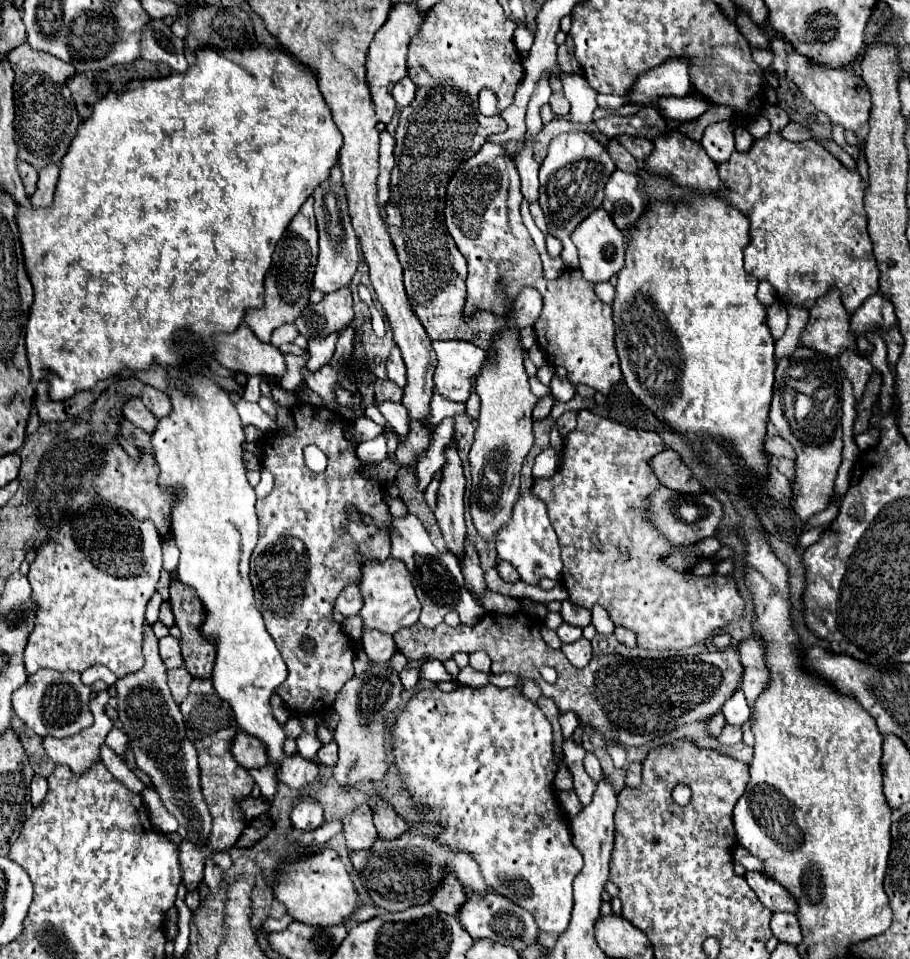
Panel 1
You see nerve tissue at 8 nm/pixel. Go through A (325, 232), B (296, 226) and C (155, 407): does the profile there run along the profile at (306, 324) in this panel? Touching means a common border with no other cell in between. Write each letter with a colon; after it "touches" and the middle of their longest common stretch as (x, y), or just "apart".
A: touches (337, 289)
B: touches (301, 312)
C: apart

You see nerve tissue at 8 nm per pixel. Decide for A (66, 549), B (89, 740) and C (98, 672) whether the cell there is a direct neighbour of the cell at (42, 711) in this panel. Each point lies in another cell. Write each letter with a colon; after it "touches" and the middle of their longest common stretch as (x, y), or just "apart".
A: touches (55, 670)
B: touches (77, 731)
C: touches (94, 682)

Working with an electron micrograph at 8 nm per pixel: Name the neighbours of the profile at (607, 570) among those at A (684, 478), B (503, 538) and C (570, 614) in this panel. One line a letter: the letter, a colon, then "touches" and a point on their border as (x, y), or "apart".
A: touches (651, 467)
B: touches (553, 530)
C: touches (579, 605)

